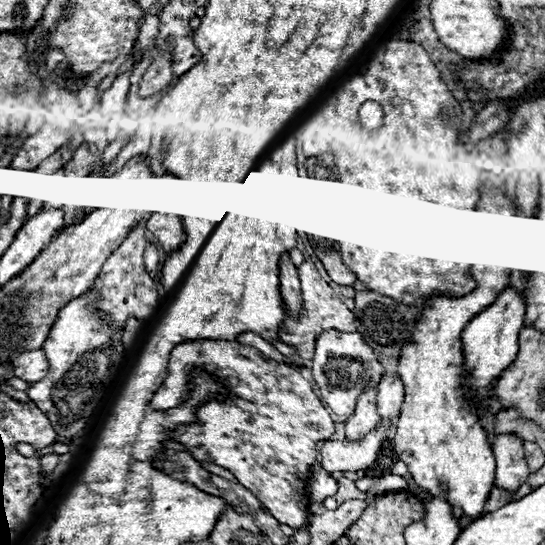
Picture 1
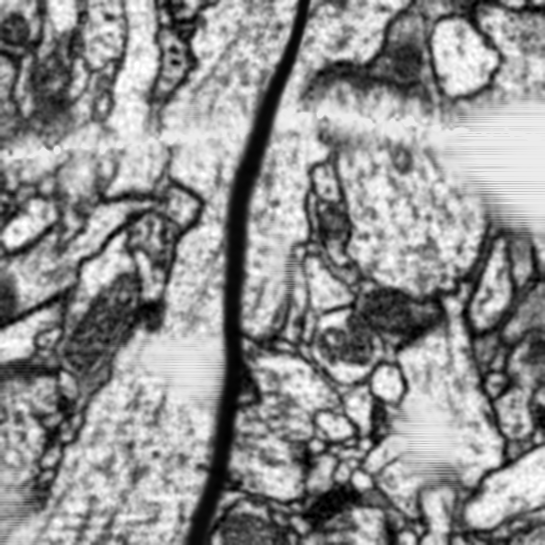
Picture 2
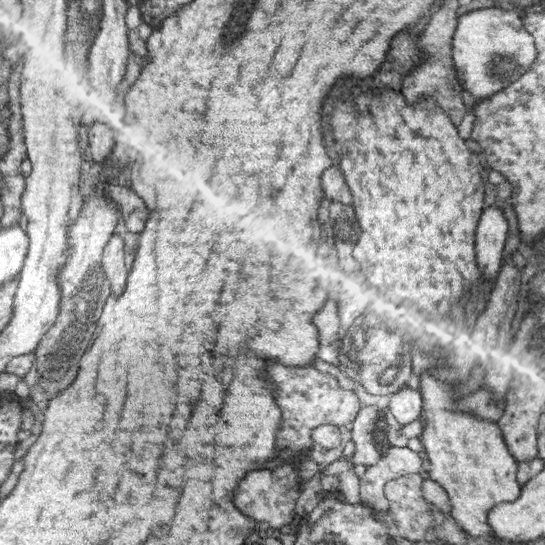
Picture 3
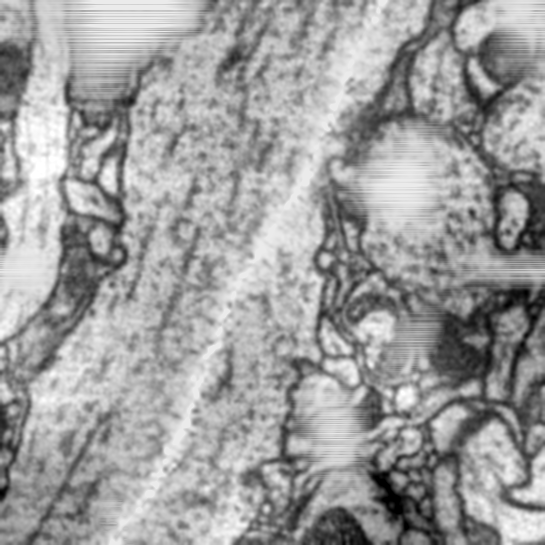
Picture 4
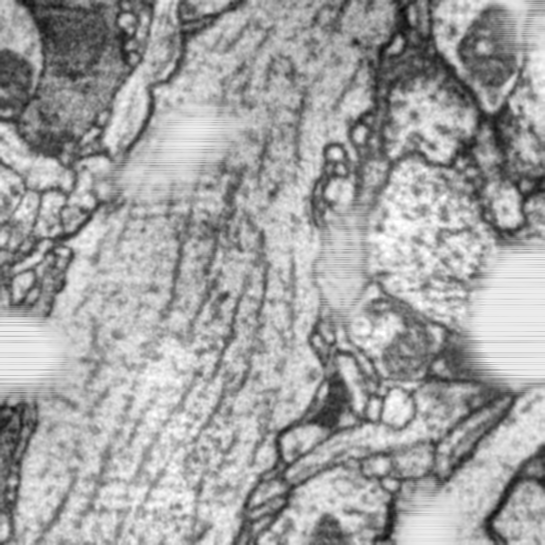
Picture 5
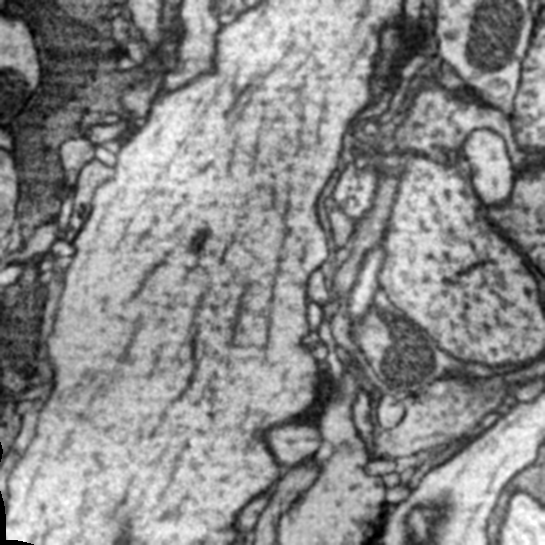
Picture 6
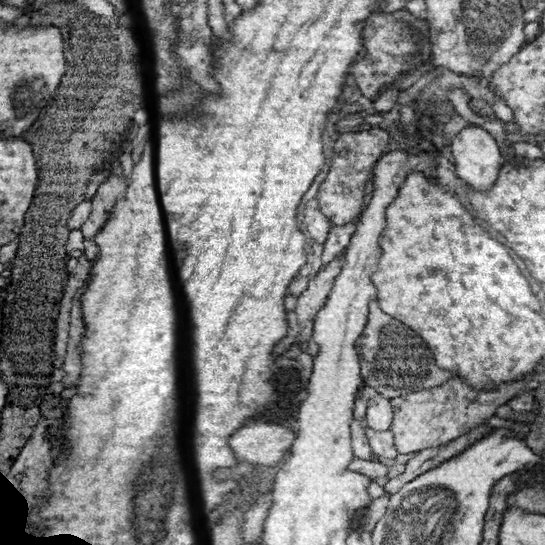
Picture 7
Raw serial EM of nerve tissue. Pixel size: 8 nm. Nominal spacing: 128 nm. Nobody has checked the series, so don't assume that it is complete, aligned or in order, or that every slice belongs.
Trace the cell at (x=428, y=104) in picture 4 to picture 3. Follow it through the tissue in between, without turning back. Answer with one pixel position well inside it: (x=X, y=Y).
(x=437, y=80)

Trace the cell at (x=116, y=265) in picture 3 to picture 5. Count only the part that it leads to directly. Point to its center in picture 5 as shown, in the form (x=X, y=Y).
(x=131, y=107)

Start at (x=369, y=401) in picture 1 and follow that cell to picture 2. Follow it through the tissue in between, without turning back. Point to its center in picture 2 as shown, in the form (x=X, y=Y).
(x=358, y=405)

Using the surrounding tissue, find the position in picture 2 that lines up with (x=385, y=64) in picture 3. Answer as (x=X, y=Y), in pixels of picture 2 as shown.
(x=374, y=72)

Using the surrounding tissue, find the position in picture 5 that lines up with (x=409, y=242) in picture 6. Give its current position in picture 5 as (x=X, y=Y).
(x=407, y=247)

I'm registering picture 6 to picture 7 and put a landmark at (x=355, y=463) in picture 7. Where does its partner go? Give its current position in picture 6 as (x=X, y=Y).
(x=364, y=462)

